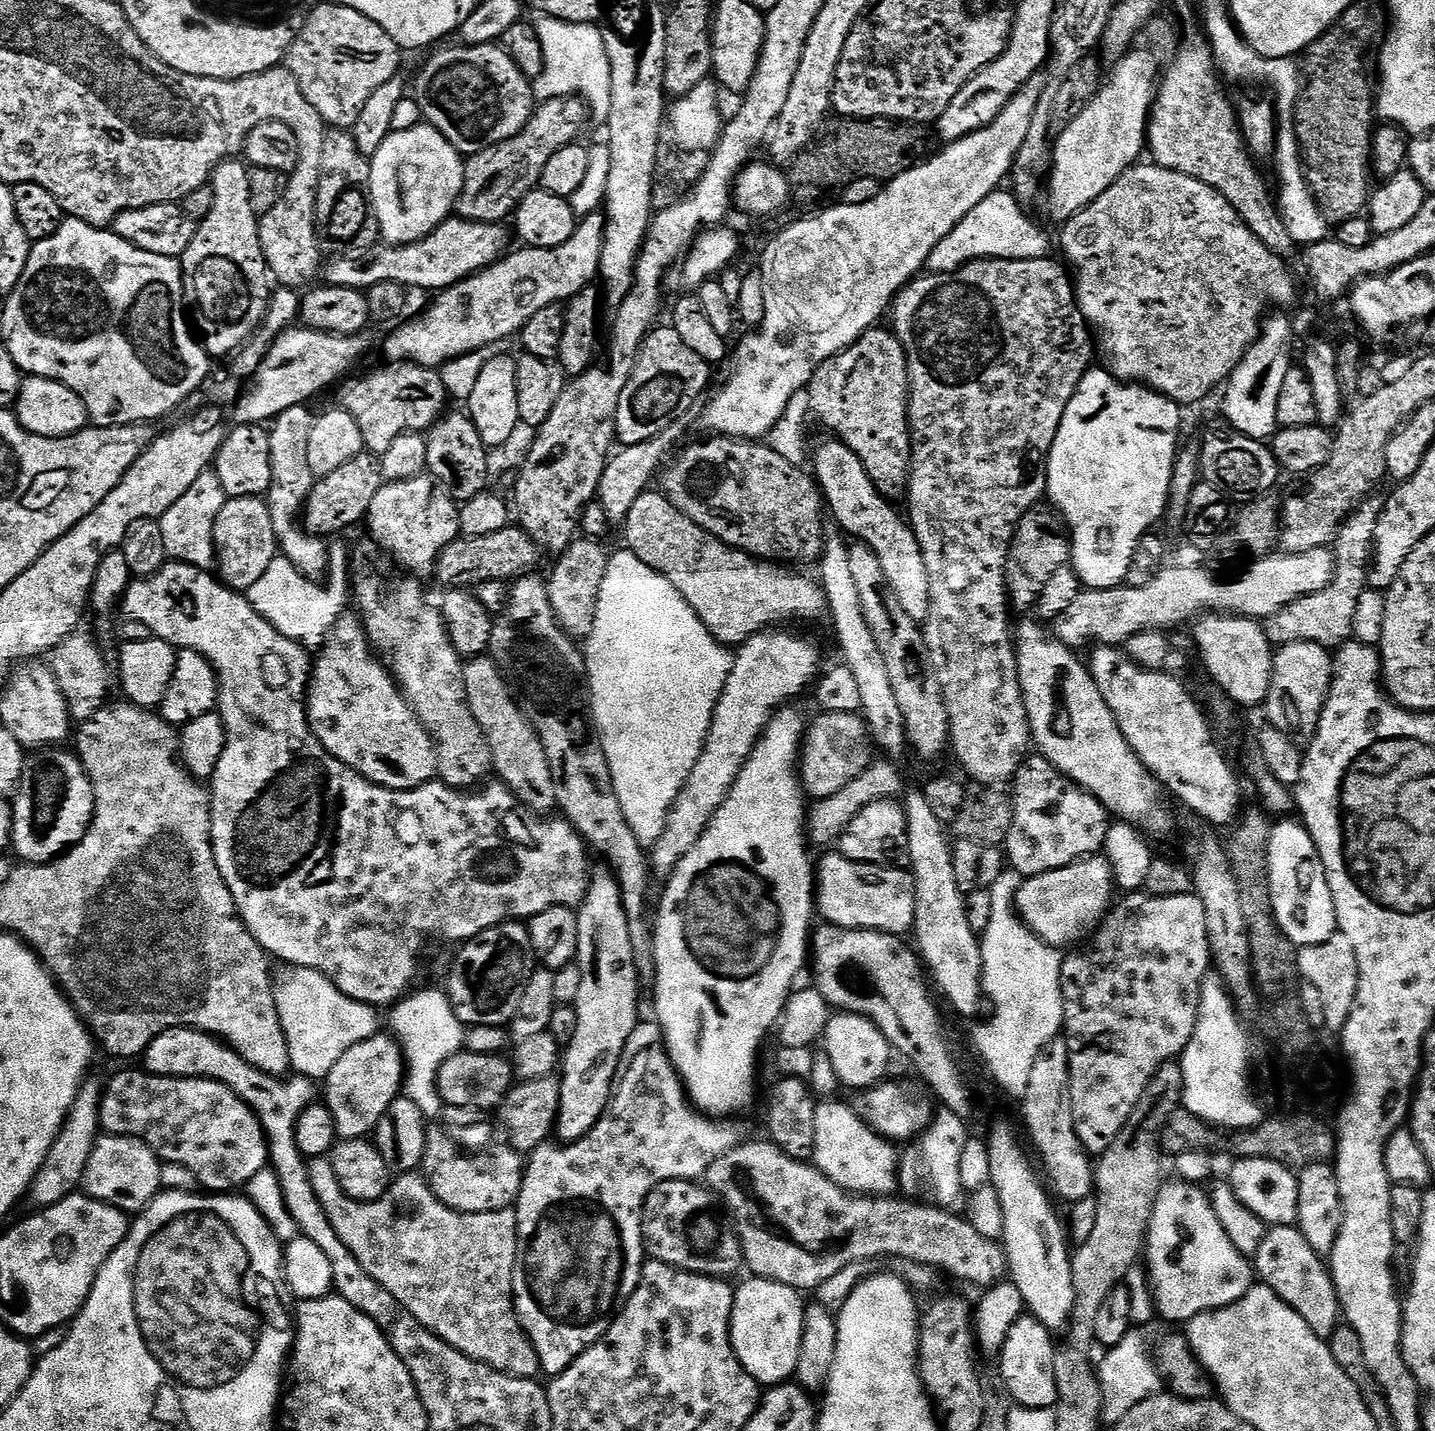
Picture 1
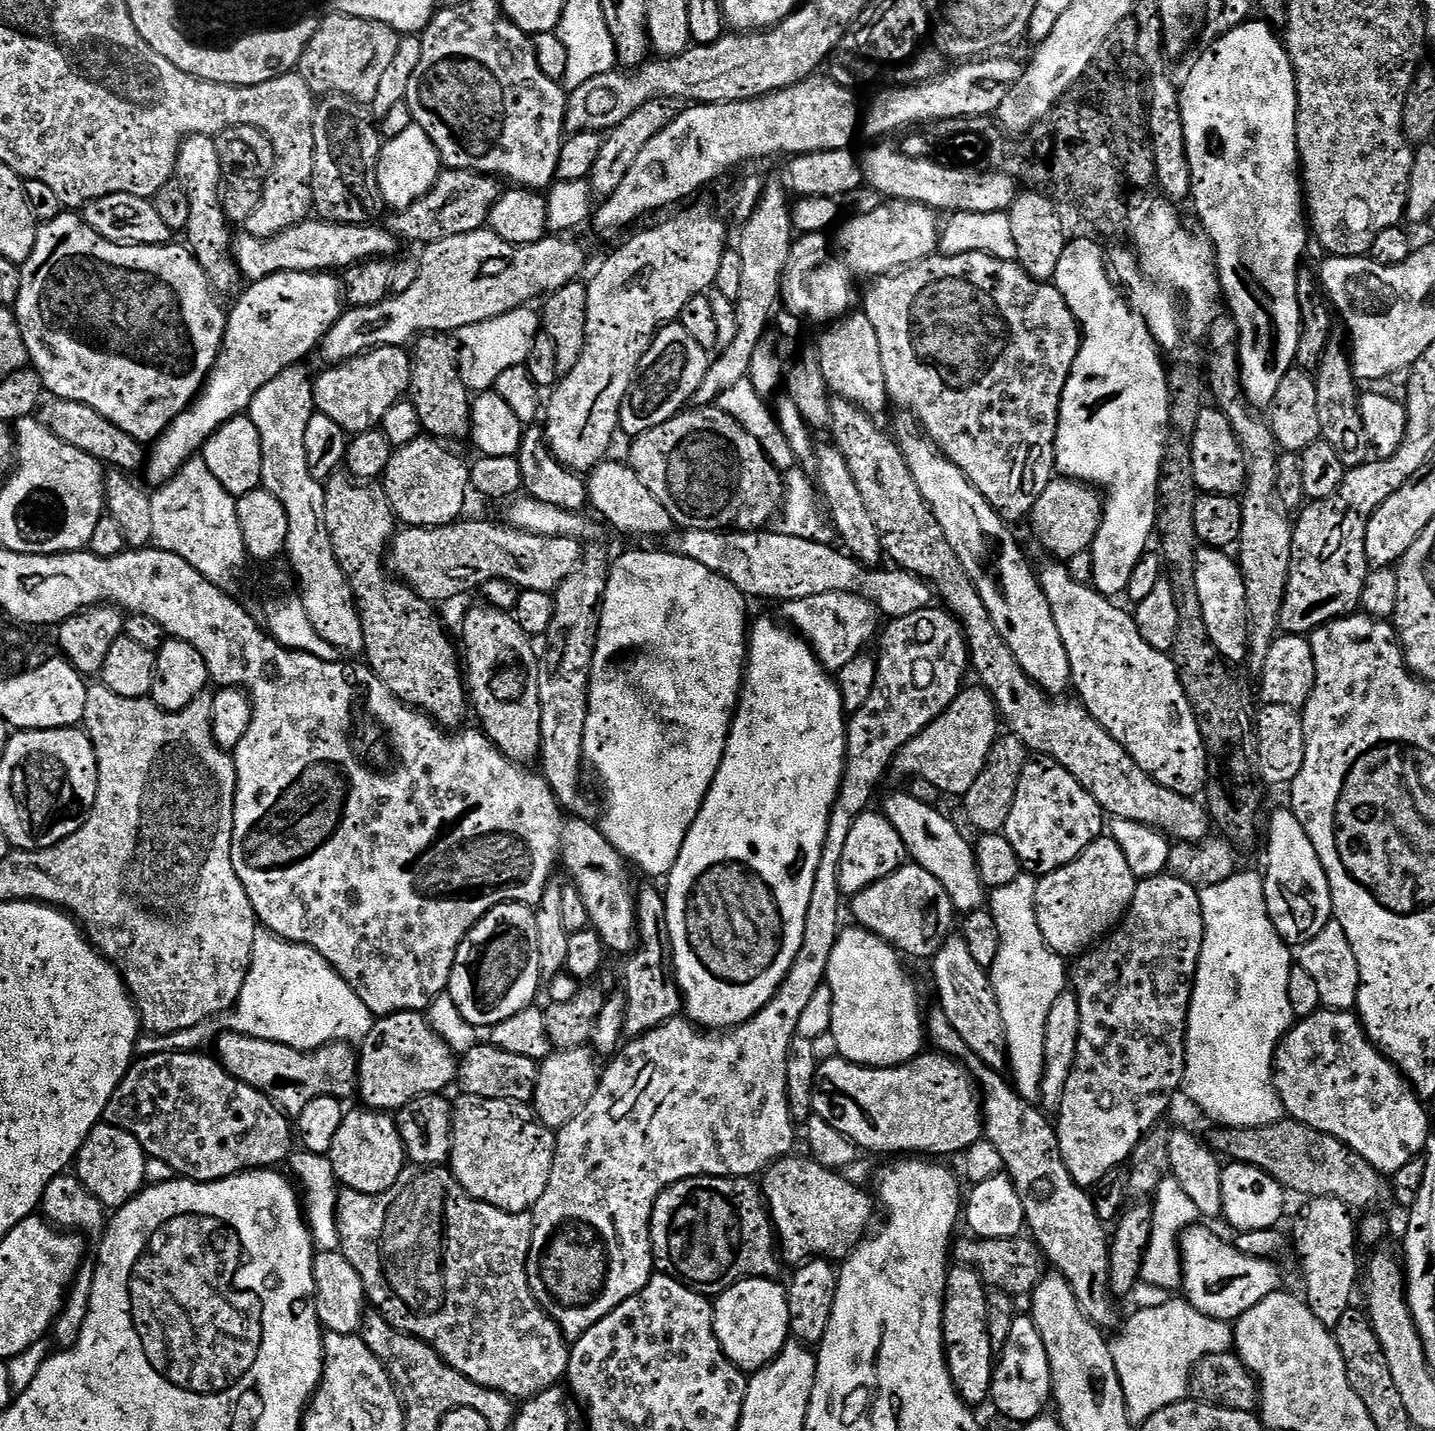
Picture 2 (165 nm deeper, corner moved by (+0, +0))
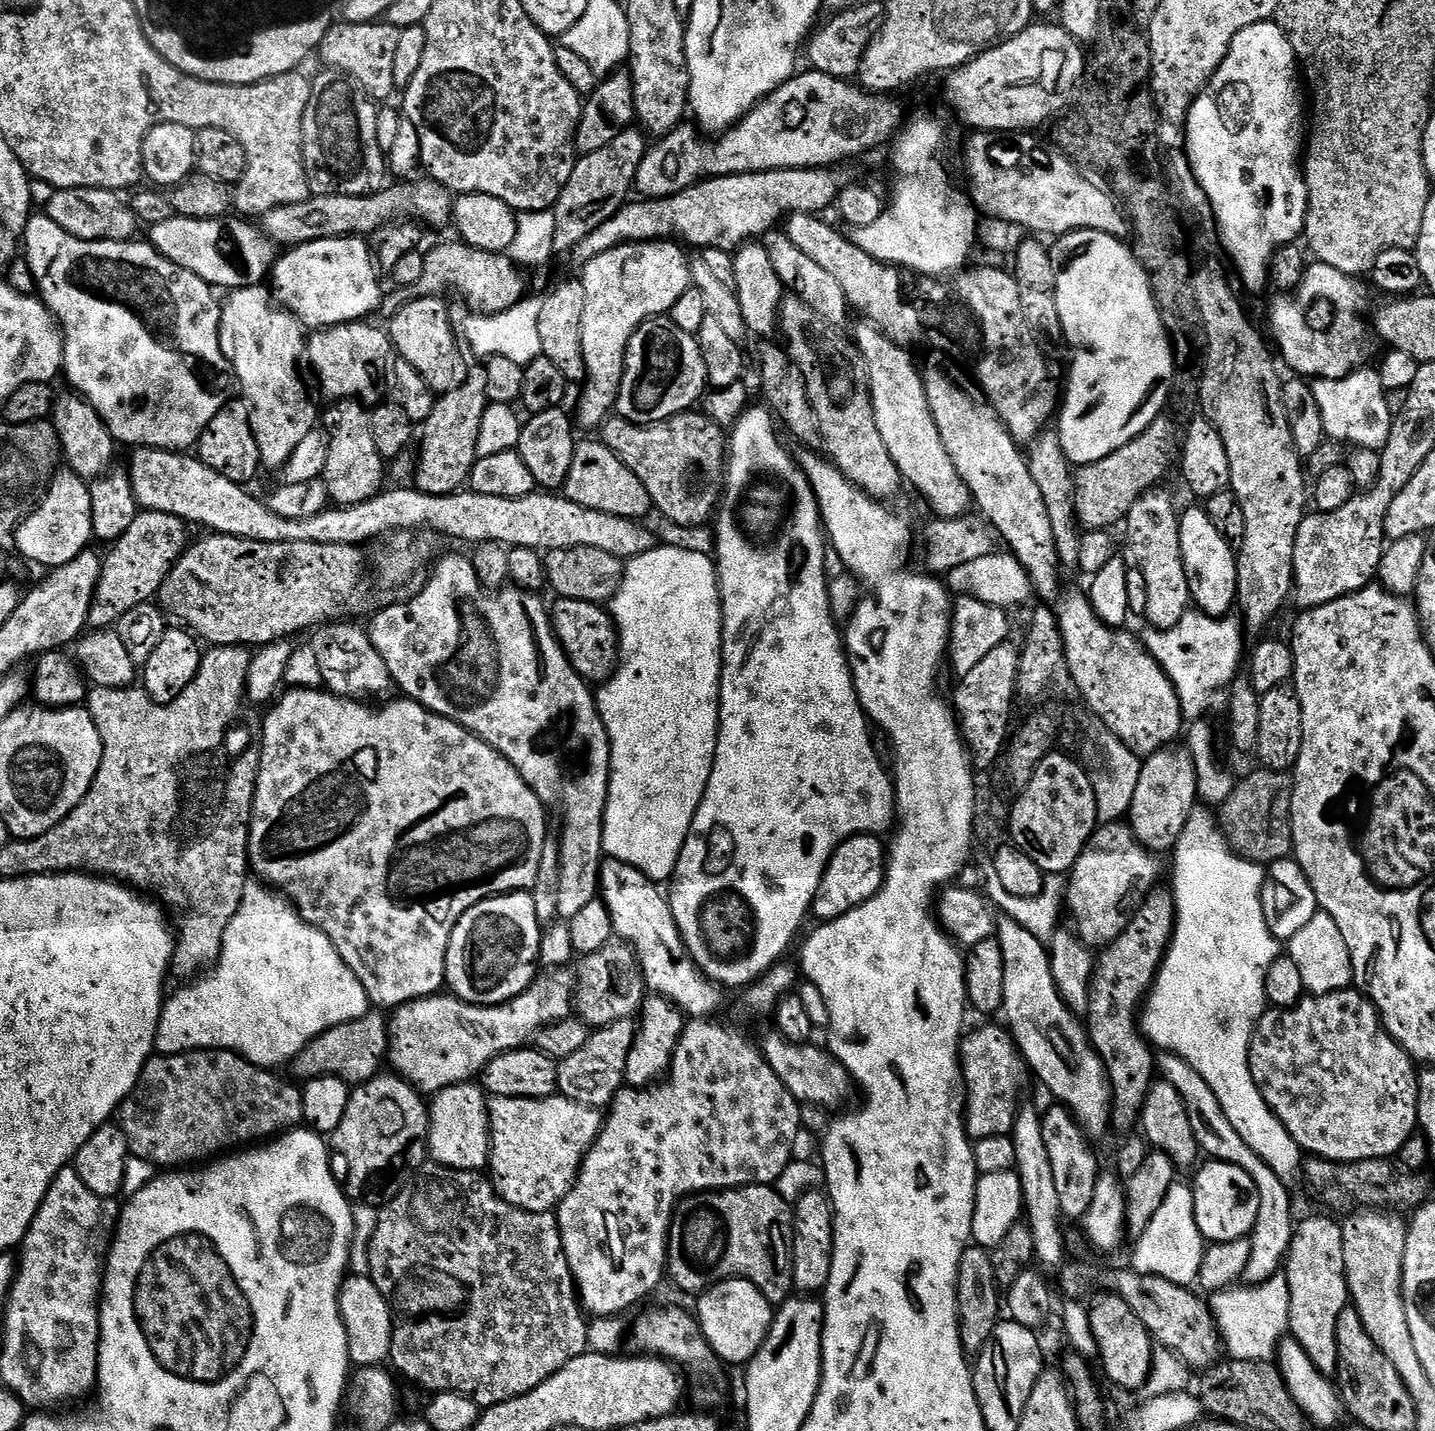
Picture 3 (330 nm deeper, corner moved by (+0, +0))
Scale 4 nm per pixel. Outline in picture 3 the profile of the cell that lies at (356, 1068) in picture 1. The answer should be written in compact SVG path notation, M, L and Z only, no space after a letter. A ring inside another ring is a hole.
M568 970L549 971L533 980L521 996L490 1008L467 1004L451 994L411 1000L391 1013L386 1060L421 1093L435 1094L479 1077L495 1056L525 1047L541 1028L567 1020L573 1012L574 976Z

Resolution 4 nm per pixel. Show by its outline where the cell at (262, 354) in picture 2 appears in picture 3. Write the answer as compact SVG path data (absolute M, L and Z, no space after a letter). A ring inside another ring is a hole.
M342 236L340 238L322 238L321 240L315 240L314 242L306 242L305 244L298 244L287 249L288 252L279 257L276 263L272 266L270 273L270 281L272 280L271 287L274 289L274 296L279 303L283 305L287 311L291 312L297 320L302 323L303 327L308 330L323 330L325 328L333 328L336 324L350 324L353 322L363 321L368 318L368 315L375 310L379 304L382 304L382 296L380 300L380 276L378 271L378 265L373 257L372 250L369 241L363 236Z

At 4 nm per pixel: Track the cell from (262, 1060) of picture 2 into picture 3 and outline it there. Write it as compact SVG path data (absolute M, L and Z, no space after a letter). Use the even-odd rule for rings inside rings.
M370 1010L362 1018L358 1018L354 1022L346 1022L342 1026L334 1026L323 1032L318 1038L314 1038L297 1054L296 1059L291 1061L290 1068L293 1068L304 1082L319 1076L337 1076L339 1080L346 1081L349 1086L364 1084L367 1080L381 1075L383 1068L380 1067L385 1067L388 1054L388 1026L389 1021L383 1011Z

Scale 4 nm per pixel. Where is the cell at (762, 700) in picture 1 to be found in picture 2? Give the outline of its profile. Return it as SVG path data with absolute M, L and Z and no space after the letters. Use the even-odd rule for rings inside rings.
M854 592L814 594L814 598L789 600L783 608L783 619L812 645L813 654L820 659L820 665L829 674L838 674L842 666L852 664L854 658L865 651L864 644L870 643L871 640L873 643L882 620L876 605L871 604L869 600L863 600Z

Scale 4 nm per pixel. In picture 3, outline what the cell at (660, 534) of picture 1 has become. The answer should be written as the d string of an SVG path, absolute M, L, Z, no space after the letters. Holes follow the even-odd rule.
M588 440L575 445L573 462L562 487L563 495L570 502L578 502L578 506L586 506L590 510L602 510L606 514L621 516L627 520L639 521L640 516L653 511L650 494L646 494L646 486L638 482L638 478L613 454L607 445L595 440Z

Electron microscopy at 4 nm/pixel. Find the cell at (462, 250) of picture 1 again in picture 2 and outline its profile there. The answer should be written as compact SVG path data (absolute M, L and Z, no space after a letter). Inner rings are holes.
M309 218L300 224L289 224L286 230L265 240L247 234L237 235L234 240L236 267L239 268L240 275L245 281L255 282L279 272L335 273L337 270L343 270L355 264L363 264L366 260L395 257L397 255L395 252L402 248L401 241L397 240L394 233L388 231L387 227L378 228L377 226L378 224L374 222L371 224L335 224L319 218Z

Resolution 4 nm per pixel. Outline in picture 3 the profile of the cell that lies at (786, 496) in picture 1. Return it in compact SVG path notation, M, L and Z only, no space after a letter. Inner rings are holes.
M696 410L681 412L679 416L671 416L657 424L634 425L619 416L606 420L600 430L601 443L635 474L638 482L646 486L646 494L650 494L653 509L661 512L668 520L681 524L684 528L692 528L695 524L709 523L718 504L718 492L704 481L704 476L696 468L688 468L688 464L712 464L716 456L723 457L726 452L726 436L721 427Z

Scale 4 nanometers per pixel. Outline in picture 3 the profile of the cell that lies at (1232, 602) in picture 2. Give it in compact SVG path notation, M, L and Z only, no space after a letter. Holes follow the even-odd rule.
M1203 507L1192 508L1180 516L1180 541L1192 604L1208 616L1225 617L1233 611L1236 598L1236 558L1233 545L1218 534Z

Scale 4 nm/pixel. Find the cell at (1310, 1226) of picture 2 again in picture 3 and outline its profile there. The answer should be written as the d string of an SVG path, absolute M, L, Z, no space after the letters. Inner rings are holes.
M1308 1216L1295 1225L1292 1241L1286 1257L1286 1275L1290 1286L1291 1335L1308 1349L1308 1355L1316 1362L1325 1376L1337 1375L1340 1367L1338 1342L1338 1314L1349 1307L1348 1276L1344 1273L1344 1243L1341 1221L1328 1216Z

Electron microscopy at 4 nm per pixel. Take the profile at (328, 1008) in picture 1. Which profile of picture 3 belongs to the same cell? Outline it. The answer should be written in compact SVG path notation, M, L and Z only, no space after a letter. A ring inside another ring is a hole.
M250 882L245 886L244 897L238 906L238 914L234 914L230 926L226 926L220 959L216 961L211 971L193 979L189 984L192 984L189 988L180 988L173 996L171 993L165 999L164 1008L160 1012L158 1030L156 1031L155 1051L159 1055L173 1056L179 1052L194 1052L206 1048L227 1048L230 1052L237 1052L239 1056L245 1056L249 1062L257 1064L259 1068L276 1070L279 1069L279 1064L285 1063L284 1065L287 1065L295 1060L297 1054L308 1043L321 1036L326 1030L330 1030L334 1026L342 1026L346 1022L354 1022L370 1011L370 1001L362 982L358 982L354 970L350 970L350 966L346 966L346 962L342 962L338 950L334 950L334 942L330 942L330 938L326 938L326 934L322 934L322 930L307 924L283 895L277 894L271 887L260 882Z

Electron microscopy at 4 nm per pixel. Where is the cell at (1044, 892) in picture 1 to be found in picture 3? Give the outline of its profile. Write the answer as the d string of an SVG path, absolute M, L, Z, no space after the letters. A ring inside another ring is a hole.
M1127 823L1100 824L1084 847L1084 852L1076 860L1070 875L1067 877L1066 908L1072 911L1074 931L1083 944L1093 950L1103 950L1112 944L1126 930L1128 921L1140 909L1149 892L1157 887L1156 875L1160 872L1160 864L1155 855L1140 843Z

